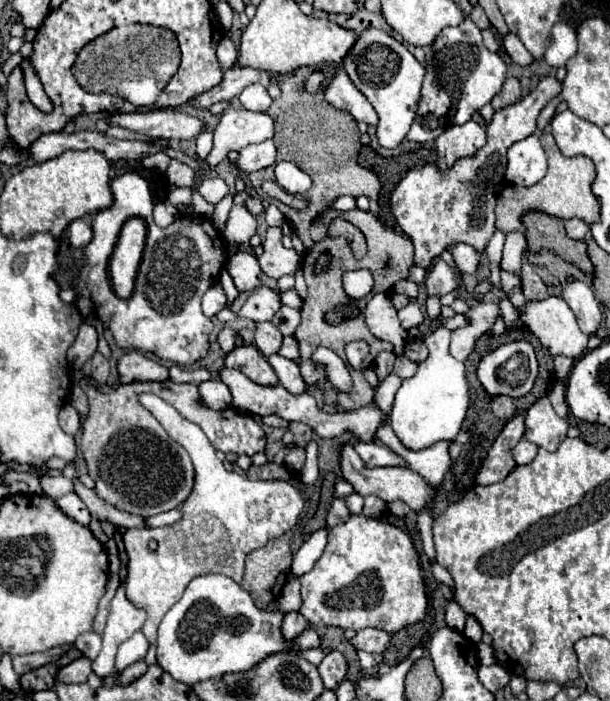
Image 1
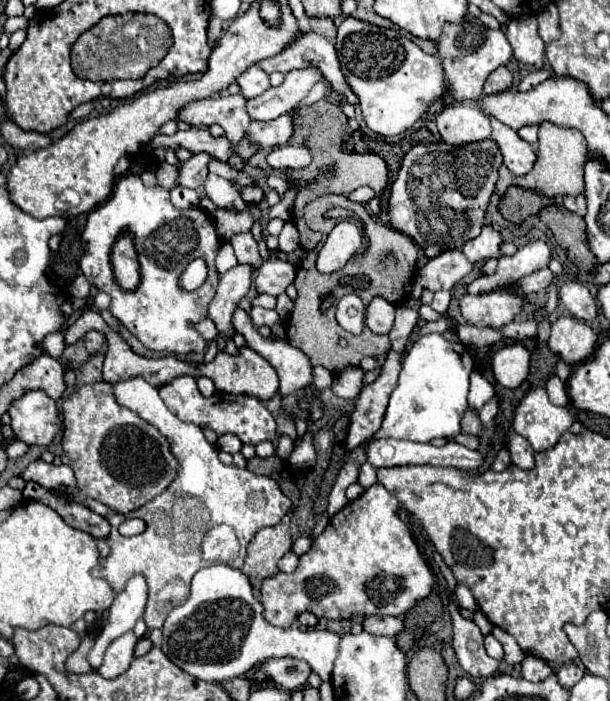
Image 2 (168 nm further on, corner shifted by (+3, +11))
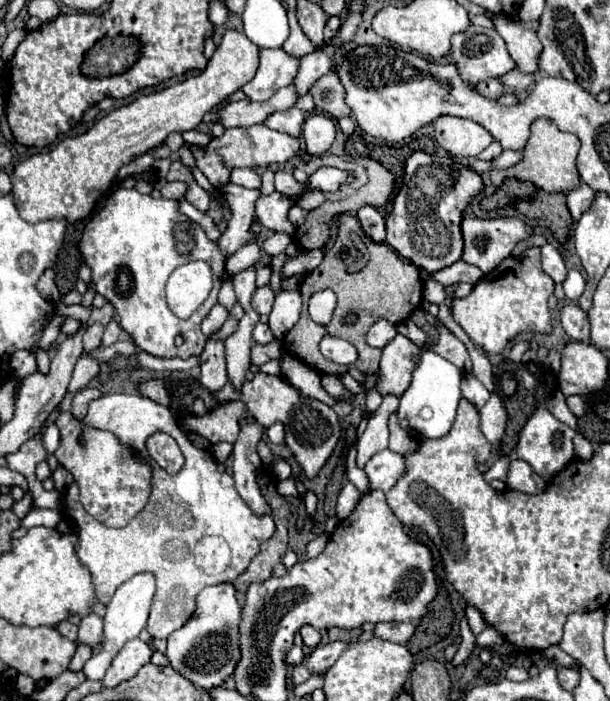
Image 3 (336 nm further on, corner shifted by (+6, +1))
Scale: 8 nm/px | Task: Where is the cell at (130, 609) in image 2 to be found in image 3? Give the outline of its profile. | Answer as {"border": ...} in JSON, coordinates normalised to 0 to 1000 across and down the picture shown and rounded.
{"border":[[[236,817],[236,820],[220,820],[216,826],[210,826],[203,835],[193,837],[193,843],[187,846],[184,857],[174,866],[174,877],[170,877],[170,917],[161,929],[151,932],[151,937],[141,943],[138,949],[138,963],[144,969],[167,969],[180,943],[187,940],[187,934],[197,929],[197,923],[226,909],[226,903],[239,894],[239,883],[243,883],[243,872],[246,872],[246,857],[252,849],[252,826],[249,820]]]}

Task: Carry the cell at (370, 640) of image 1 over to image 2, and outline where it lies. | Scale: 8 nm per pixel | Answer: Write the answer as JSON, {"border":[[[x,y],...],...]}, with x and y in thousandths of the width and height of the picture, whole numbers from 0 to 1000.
{"border":[[[608,877],[595,886],[595,897],[611,906],[631,906],[631,909],[648,909],[661,897],[661,880],[625,880],[625,877]]]}

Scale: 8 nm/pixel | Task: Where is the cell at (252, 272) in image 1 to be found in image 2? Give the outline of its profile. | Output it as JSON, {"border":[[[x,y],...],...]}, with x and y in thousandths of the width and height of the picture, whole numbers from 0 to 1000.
{"border":[[[389,378],[379,387],[372,387],[356,409],[356,418],[343,435],[343,455],[356,466],[356,498],[369,501],[369,489],[389,475],[379,464],[382,444],[389,441],[389,432],[405,421],[411,407],[415,384],[408,378]]]}

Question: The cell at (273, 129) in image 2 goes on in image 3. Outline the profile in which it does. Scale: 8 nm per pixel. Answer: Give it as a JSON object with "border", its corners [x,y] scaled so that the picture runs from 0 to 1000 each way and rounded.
{"border":[[[475,153],[469,158],[452,158],[433,173],[436,181],[459,190],[472,190],[479,195],[489,195],[495,190],[495,175],[498,175],[498,158],[485,153]]]}

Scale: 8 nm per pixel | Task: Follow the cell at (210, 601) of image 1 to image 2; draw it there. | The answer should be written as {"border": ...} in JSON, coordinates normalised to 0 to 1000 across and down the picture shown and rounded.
{"border":[[[346,806],[346,809],[333,809],[330,815],[320,817],[316,832],[313,832],[310,857],[303,857],[300,863],[287,866],[277,874],[277,880],[267,892],[264,926],[290,951],[297,951],[310,963],[316,963],[330,971],[343,971],[343,974],[366,974],[366,971],[395,966],[418,949],[434,946],[438,940],[448,940],[448,937],[497,940],[510,951],[510,957],[526,966],[526,971],[539,971],[549,937],[556,932],[556,906],[543,903],[536,897],[493,900],[490,894],[474,894],[474,897],[448,894],[444,889],[438,889],[431,883],[431,863],[415,852],[405,820],[375,806]]]}

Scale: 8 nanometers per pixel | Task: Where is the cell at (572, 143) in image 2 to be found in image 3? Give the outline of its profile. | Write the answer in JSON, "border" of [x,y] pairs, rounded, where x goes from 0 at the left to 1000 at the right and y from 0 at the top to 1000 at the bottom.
{"border":[[[879,170],[872,175],[872,193],[859,210],[859,227],[836,238],[836,241],[810,241],[803,244],[807,264],[823,264],[830,252],[843,252],[852,258],[869,258],[882,270],[898,275],[931,275],[951,264],[951,250],[944,241],[944,224],[951,215],[951,198],[938,190],[918,187],[905,173],[898,170]]]}

